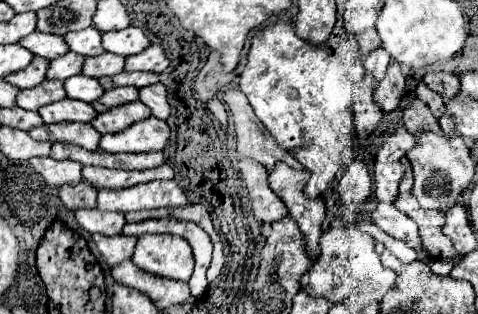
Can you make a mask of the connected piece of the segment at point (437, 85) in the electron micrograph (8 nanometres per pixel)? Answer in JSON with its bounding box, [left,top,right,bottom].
[422,72,460,98]

